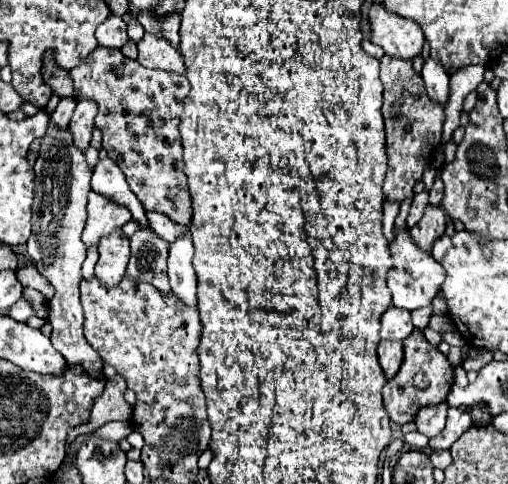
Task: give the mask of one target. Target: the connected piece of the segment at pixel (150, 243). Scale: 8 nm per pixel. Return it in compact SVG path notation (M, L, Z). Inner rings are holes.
M137 230L131 236L131 258L127 274L153 284L161 294L171 292L167 278L167 248L169 242L163 242L153 230Z

